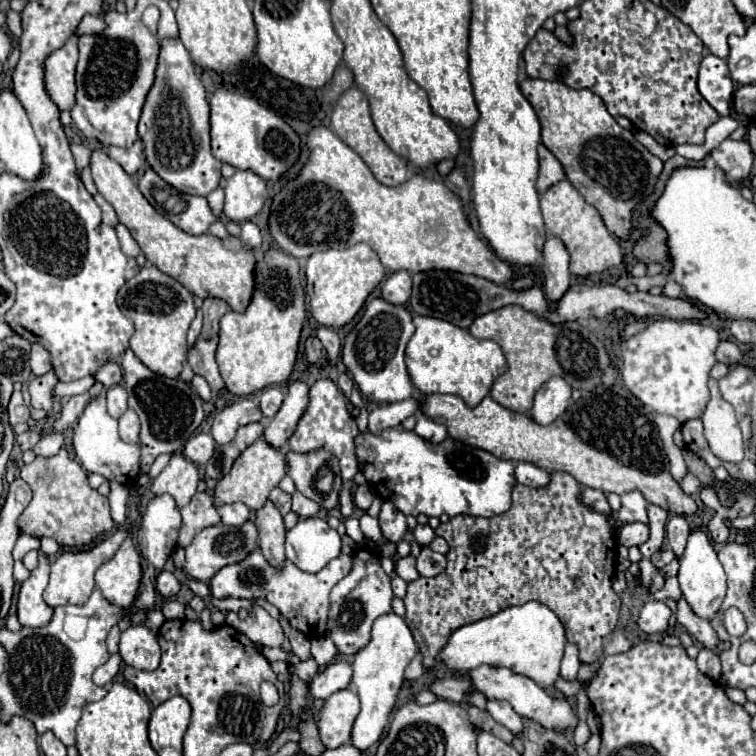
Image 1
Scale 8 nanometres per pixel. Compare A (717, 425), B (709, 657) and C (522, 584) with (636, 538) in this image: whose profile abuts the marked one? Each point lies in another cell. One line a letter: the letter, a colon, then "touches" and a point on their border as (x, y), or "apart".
A: apart
B: apart
C: touches (616, 536)

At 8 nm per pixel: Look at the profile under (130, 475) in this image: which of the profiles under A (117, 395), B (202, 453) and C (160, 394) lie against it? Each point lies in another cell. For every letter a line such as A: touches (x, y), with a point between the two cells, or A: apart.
A: touches (106, 407)
B: apart
C: touches (139, 457)

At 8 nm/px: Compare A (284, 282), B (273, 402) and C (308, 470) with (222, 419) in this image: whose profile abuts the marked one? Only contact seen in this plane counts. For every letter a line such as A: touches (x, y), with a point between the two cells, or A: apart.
A: touches (245, 396)
B: touches (259, 408)
C: apart

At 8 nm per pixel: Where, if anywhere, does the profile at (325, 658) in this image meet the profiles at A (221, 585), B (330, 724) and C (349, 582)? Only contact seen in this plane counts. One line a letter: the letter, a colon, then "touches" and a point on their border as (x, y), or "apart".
A: touches (317, 636)
B: apart
C: touches (333, 643)

